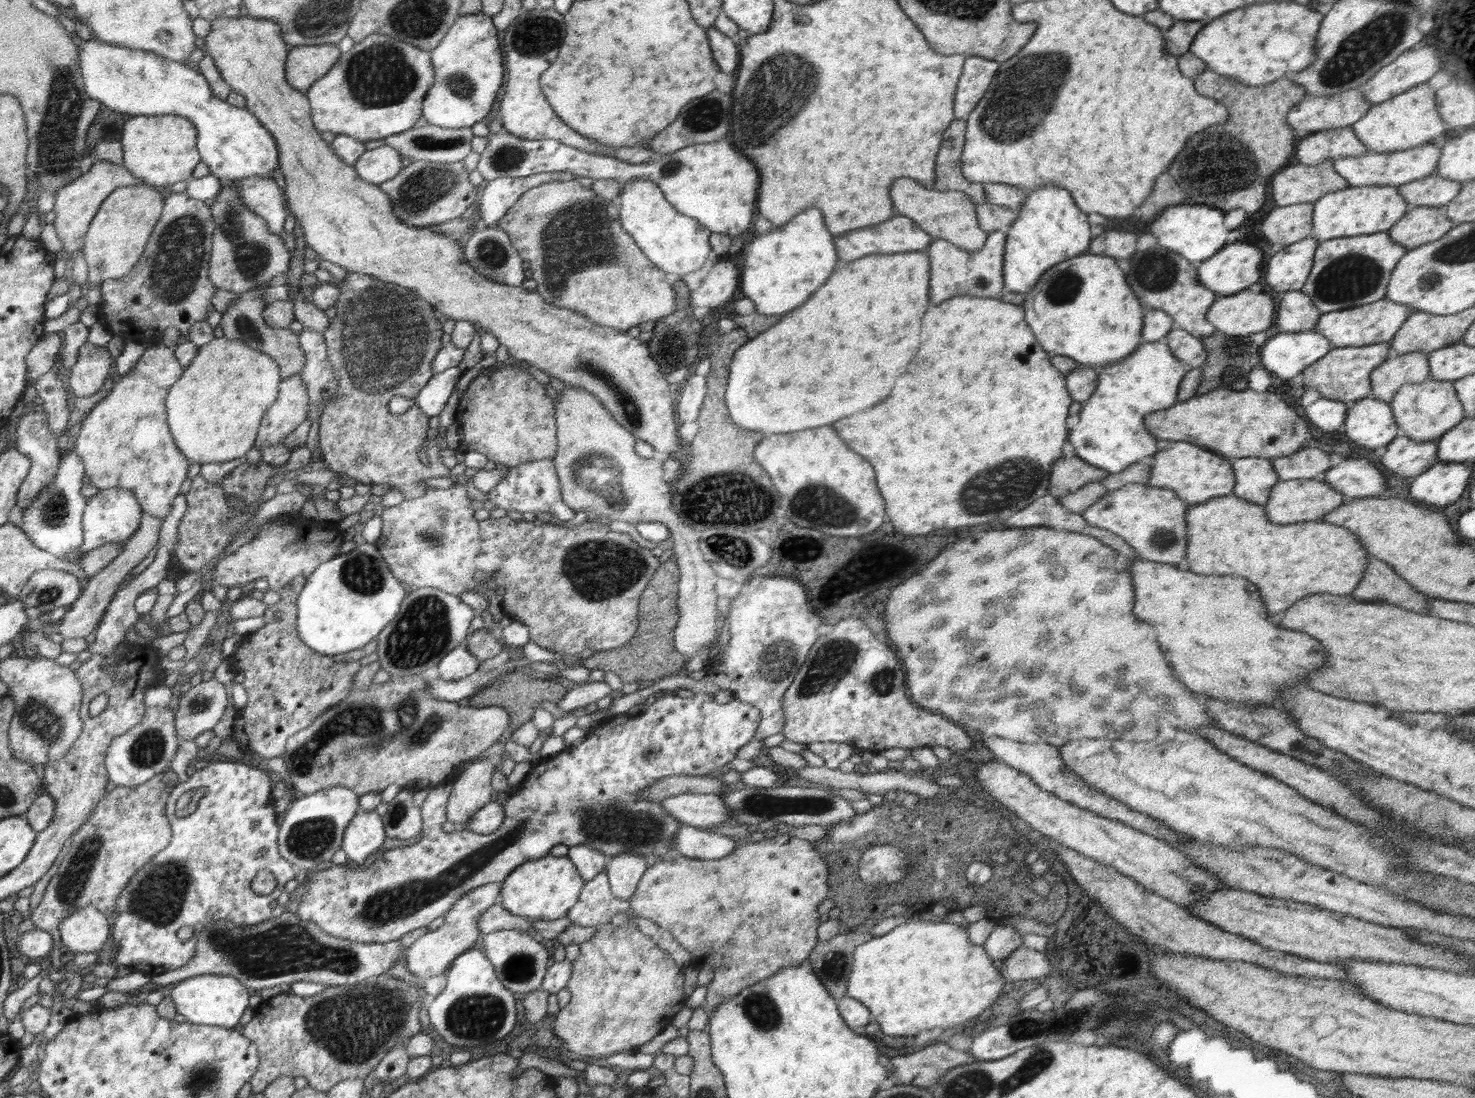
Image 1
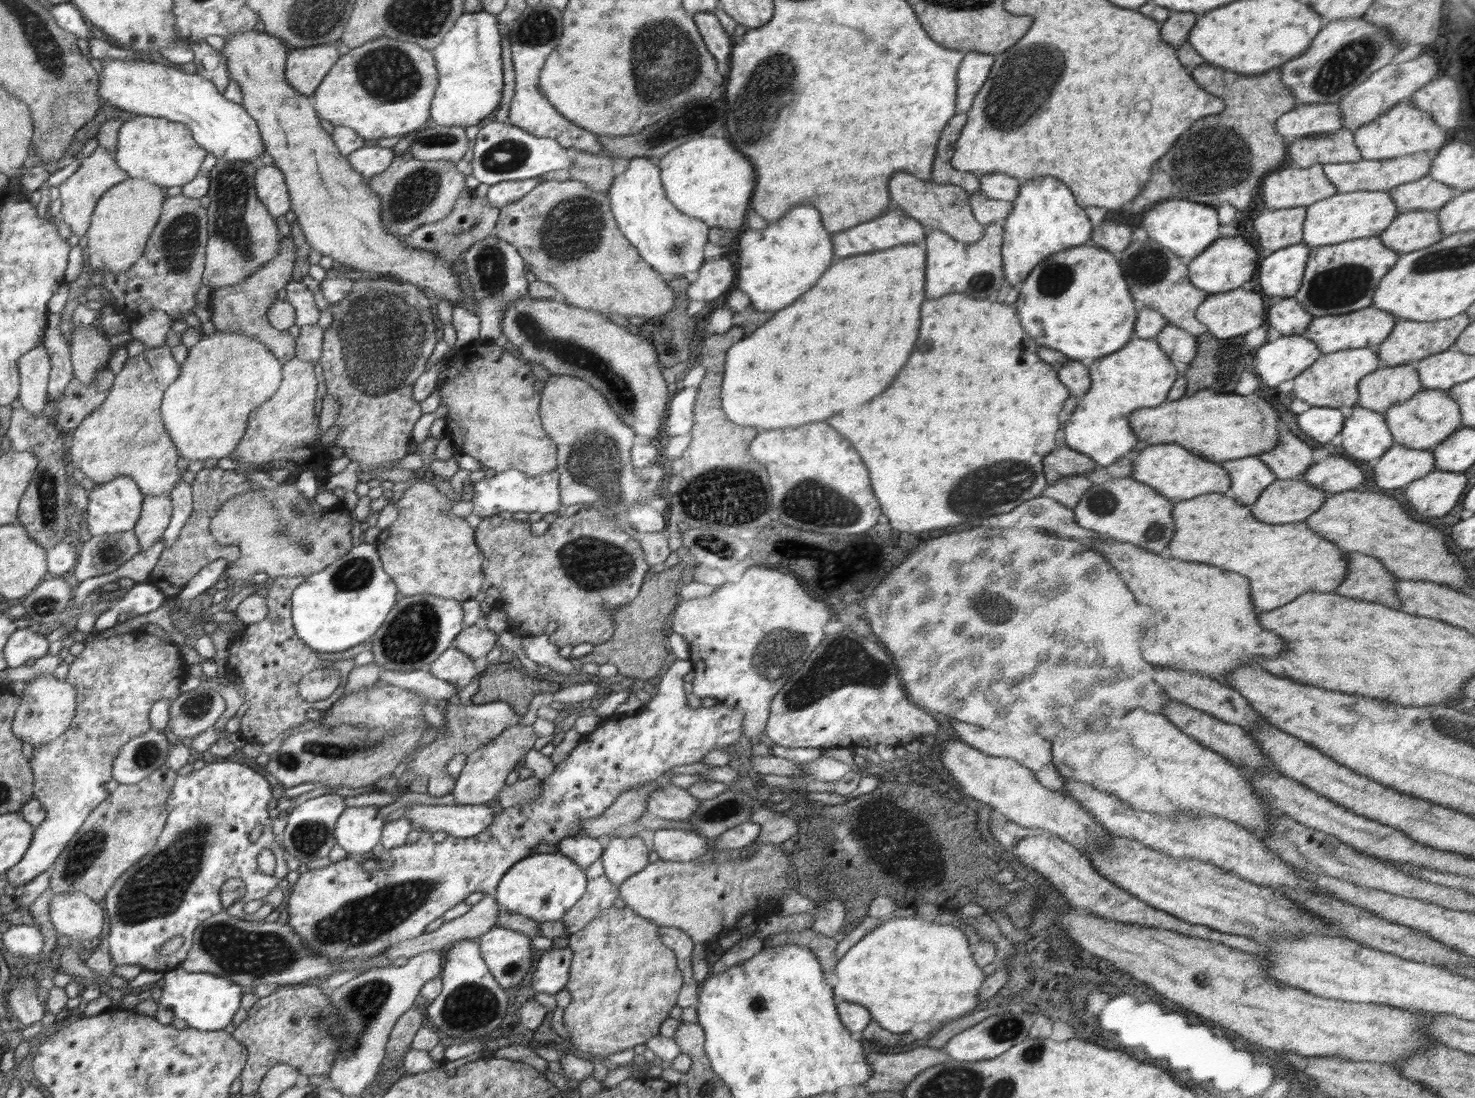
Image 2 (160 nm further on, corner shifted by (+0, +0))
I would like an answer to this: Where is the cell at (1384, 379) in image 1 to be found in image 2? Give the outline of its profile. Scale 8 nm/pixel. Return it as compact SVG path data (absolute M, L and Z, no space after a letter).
M1416 362L1385 367L1364 376L1358 384L1358 407L1385 414L1396 402L1422 391Z

